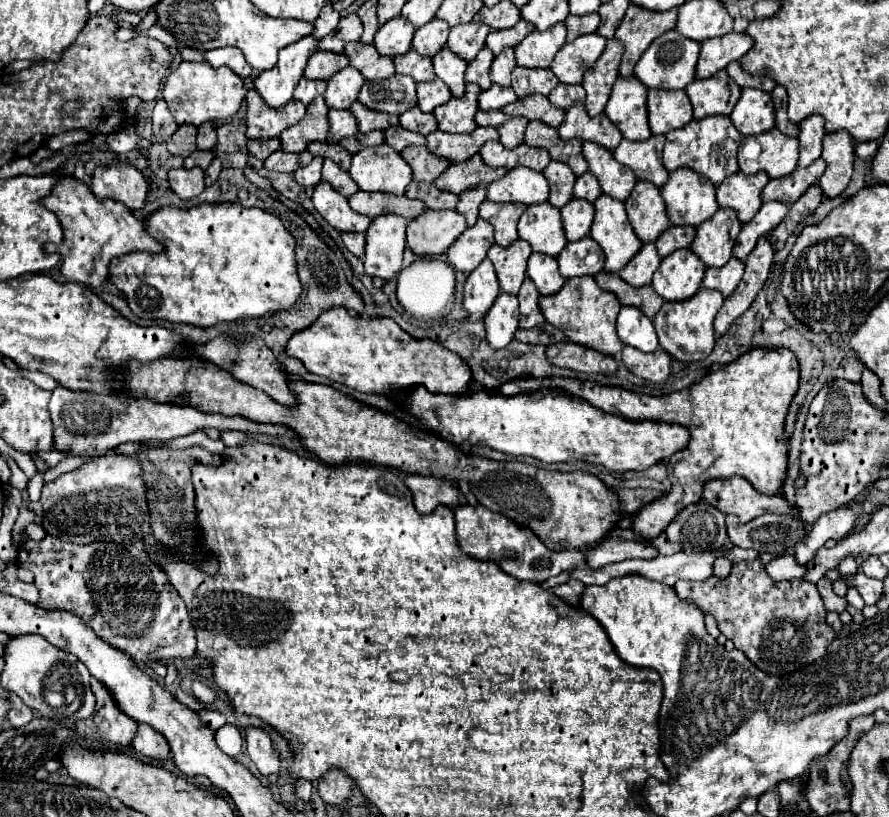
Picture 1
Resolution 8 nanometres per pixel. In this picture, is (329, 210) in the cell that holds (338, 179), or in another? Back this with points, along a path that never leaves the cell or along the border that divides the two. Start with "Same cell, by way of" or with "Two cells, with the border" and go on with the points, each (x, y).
Two cells, with the border (322, 180), (326, 181), (329, 185), (331, 185), (333, 189), (335, 189), (337, 193), (340, 193), (343, 197), (346, 197), (349, 200)

